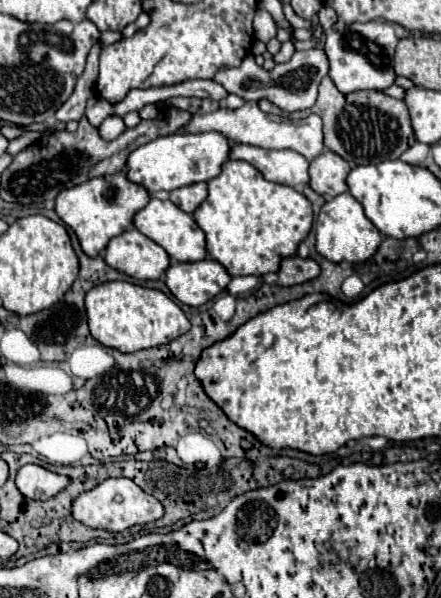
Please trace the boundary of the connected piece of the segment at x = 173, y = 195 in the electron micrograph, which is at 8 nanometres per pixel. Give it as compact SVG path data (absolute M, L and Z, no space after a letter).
M198 182L192 186L182 186L170 192L170 200L184 212L192 214L208 196L208 188L206 182Z

